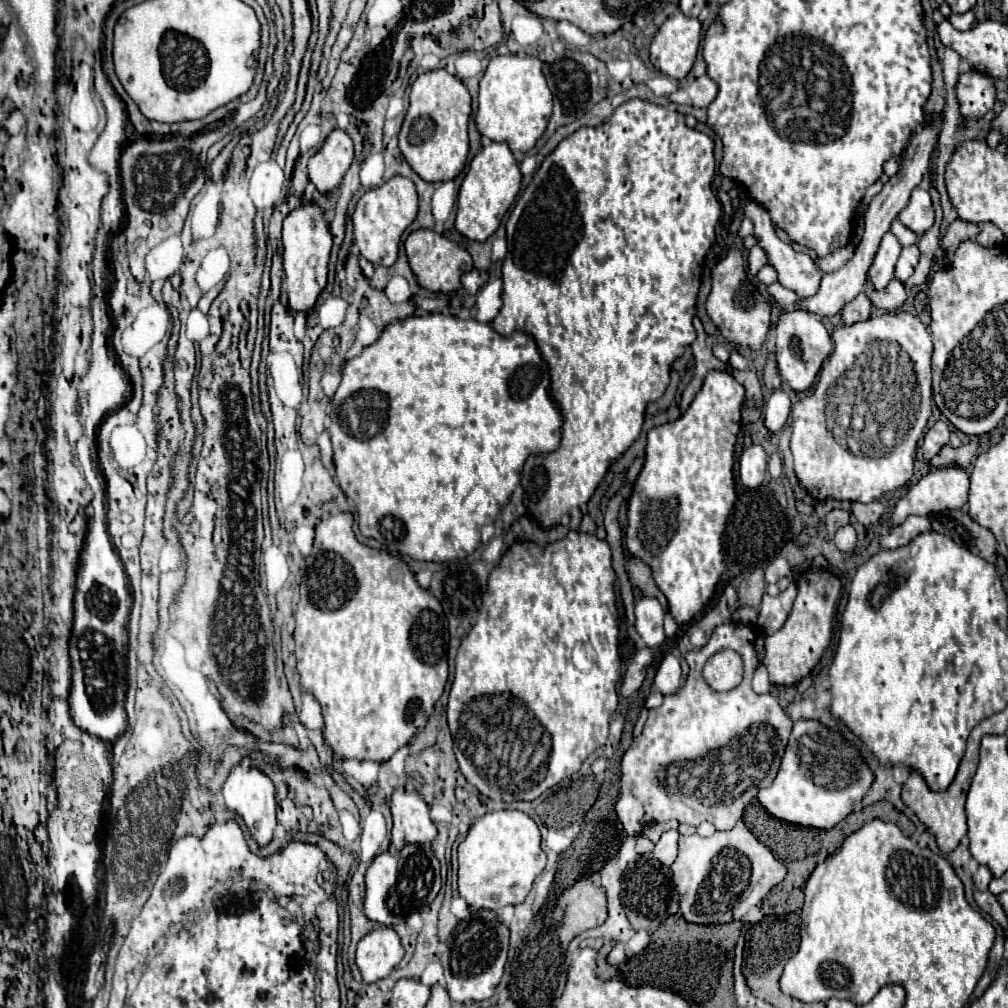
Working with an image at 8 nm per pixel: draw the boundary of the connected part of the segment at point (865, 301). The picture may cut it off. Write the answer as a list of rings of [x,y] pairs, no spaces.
[[[859,293],[853,301],[849,301],[849,305],[845,305],[843,309],[843,323],[851,325],[851,323],[857,323],[857,321],[867,321],[871,317],[871,301],[865,293]]]

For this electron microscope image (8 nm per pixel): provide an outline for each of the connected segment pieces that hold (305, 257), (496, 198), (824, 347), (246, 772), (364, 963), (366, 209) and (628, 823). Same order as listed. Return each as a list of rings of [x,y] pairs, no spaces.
[[[303,205],[287,215],[283,221],[283,267],[285,267],[285,285],[289,295],[289,309],[295,313],[313,311],[317,297],[327,285],[327,265],[331,253],[331,233],[323,221],[323,213],[317,205]]]
[[[491,143],[489,147],[483,147],[469,163],[469,171],[459,189],[455,229],[471,241],[485,241],[497,231],[501,219],[513,205],[519,189],[521,189],[521,171],[509,145]]]
[[[783,309],[779,323],[777,323],[777,367],[779,375],[791,385],[795,391],[805,391],[813,385],[821,363],[829,357],[833,351],[831,335],[827,333],[825,325],[819,321],[815,313],[809,313],[805,309]]]
[[[243,757],[237,765],[231,767],[225,783],[223,783],[223,799],[225,799],[225,805],[231,809],[231,811],[237,811],[251,835],[255,837],[255,841],[259,845],[267,845],[271,839],[273,839],[273,831],[275,831],[275,825],[277,825],[277,819],[275,819],[275,811],[277,811],[277,801],[275,801],[275,785],[271,781],[269,775],[265,775],[251,757]]]
[[[393,927],[369,931],[357,943],[357,967],[365,983],[375,983],[387,977],[403,959],[405,951]]]
[[[391,177],[381,187],[365,191],[353,213],[355,243],[361,255],[373,265],[391,267],[399,255],[401,235],[413,223],[415,217],[417,217],[417,191],[413,181],[409,181],[407,177]]]
[[[621,795],[615,803],[615,813],[623,825],[623,831],[627,835],[639,835],[645,829],[645,819],[643,819],[643,805],[637,797],[633,795]]]

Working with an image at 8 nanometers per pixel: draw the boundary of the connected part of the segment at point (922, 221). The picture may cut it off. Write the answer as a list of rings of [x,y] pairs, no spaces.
[[[915,187],[913,195],[911,195],[911,199],[907,203],[907,207],[899,213],[897,219],[905,227],[909,227],[911,231],[915,231],[917,235],[923,235],[933,225],[933,219],[935,219],[931,197],[929,197],[927,189]]]

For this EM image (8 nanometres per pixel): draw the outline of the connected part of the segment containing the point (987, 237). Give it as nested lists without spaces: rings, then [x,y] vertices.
[[[993,223],[981,225],[981,233],[977,235],[977,243],[985,245],[985,247],[991,247],[991,245],[997,245],[1001,241],[1005,241],[1005,235],[1001,233],[1001,229],[997,229]]]

